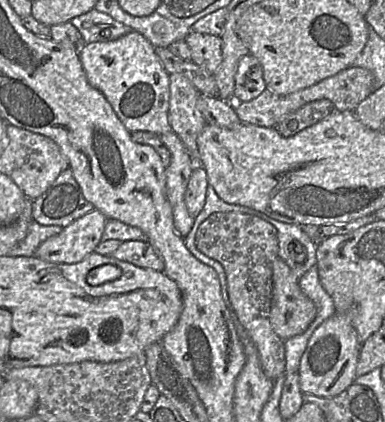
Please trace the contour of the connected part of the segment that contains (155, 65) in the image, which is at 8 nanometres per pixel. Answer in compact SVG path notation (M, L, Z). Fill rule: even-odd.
M132 30L116 40L85 44L79 50L79 57L89 84L106 97L128 131L149 131L161 136L172 130L168 119L170 74L155 53L154 46L142 34Z

